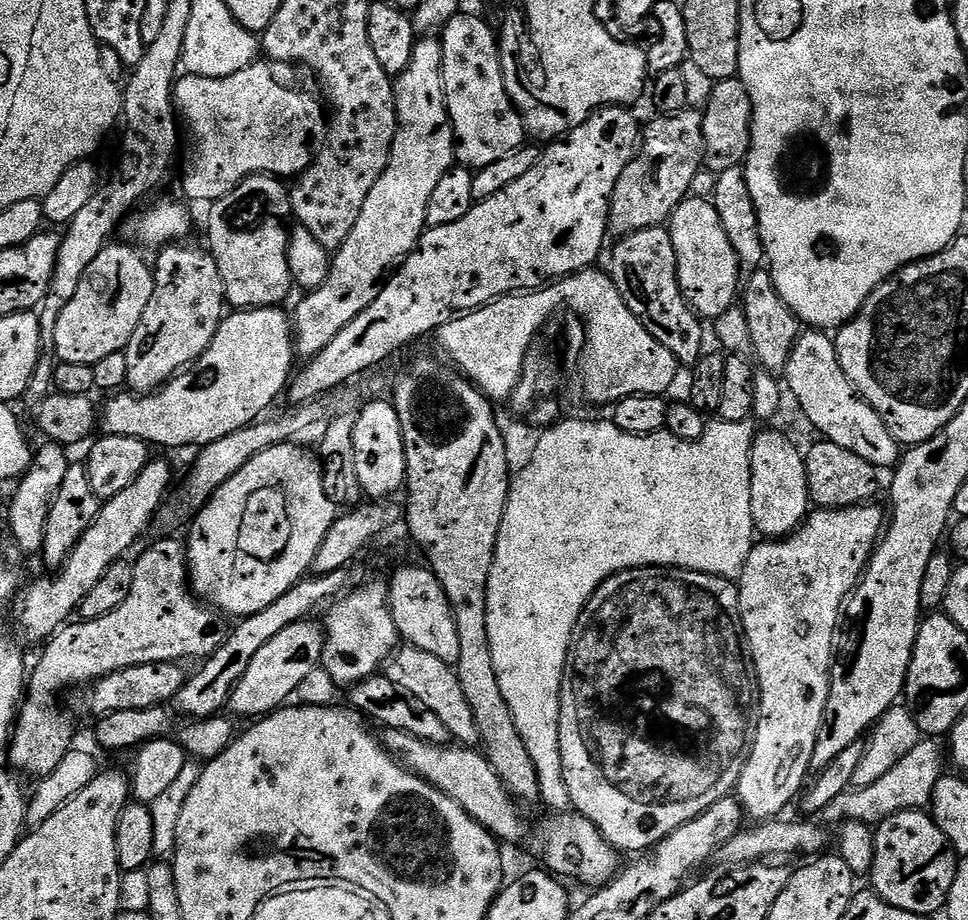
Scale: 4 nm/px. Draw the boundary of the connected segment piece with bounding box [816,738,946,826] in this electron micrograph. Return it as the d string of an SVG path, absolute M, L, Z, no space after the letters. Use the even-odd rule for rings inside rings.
M932 738L921 739L919 744L914 746L913 750L900 759L880 780L838 794L825 809L816 813L817 821L824 826L829 826L828 824L840 826L847 820L875 826L895 813L925 809L931 803L935 786L945 771L946 754L945 751L943 754L939 744L939 741Z

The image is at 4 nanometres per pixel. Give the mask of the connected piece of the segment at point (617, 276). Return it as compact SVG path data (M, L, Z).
M664 226L647 228L617 239L615 243L616 249L612 252L610 275L612 281L618 286L626 306L630 306L630 310L639 318L642 326L646 326L646 330L650 330L652 337L658 342L662 342L662 346L666 346L666 350L670 350L670 354L674 354L681 365L695 366L706 352L706 347L704 348L704 328L700 325L703 324L701 317L697 316L692 309L692 305L688 303L684 296L684 291L680 288L678 258L674 250L671 231Z

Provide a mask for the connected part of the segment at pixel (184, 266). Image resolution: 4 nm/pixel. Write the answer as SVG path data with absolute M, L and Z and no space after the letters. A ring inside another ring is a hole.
M188 246L161 247L156 264L154 260L154 294L150 294L150 306L146 306L146 314L142 314L138 330L134 330L127 348L123 351L128 375L127 387L133 393L151 394L157 388L163 388L173 376L195 364L196 359L210 346L214 334L220 329L221 320L226 315L222 274L218 274L218 266L211 251L203 247L184 247Z

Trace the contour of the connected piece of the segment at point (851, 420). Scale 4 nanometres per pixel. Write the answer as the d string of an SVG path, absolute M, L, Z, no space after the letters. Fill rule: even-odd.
M804 330L796 339L794 350L790 354L790 362L785 366L783 375L788 376L788 388L794 399L800 403L804 416L817 428L823 439L834 442L838 446L846 446L858 458L866 458L878 470L891 469L900 463L902 445L890 434L888 424L869 404L860 397L856 387L846 378L842 366L838 362L835 339L824 330Z

